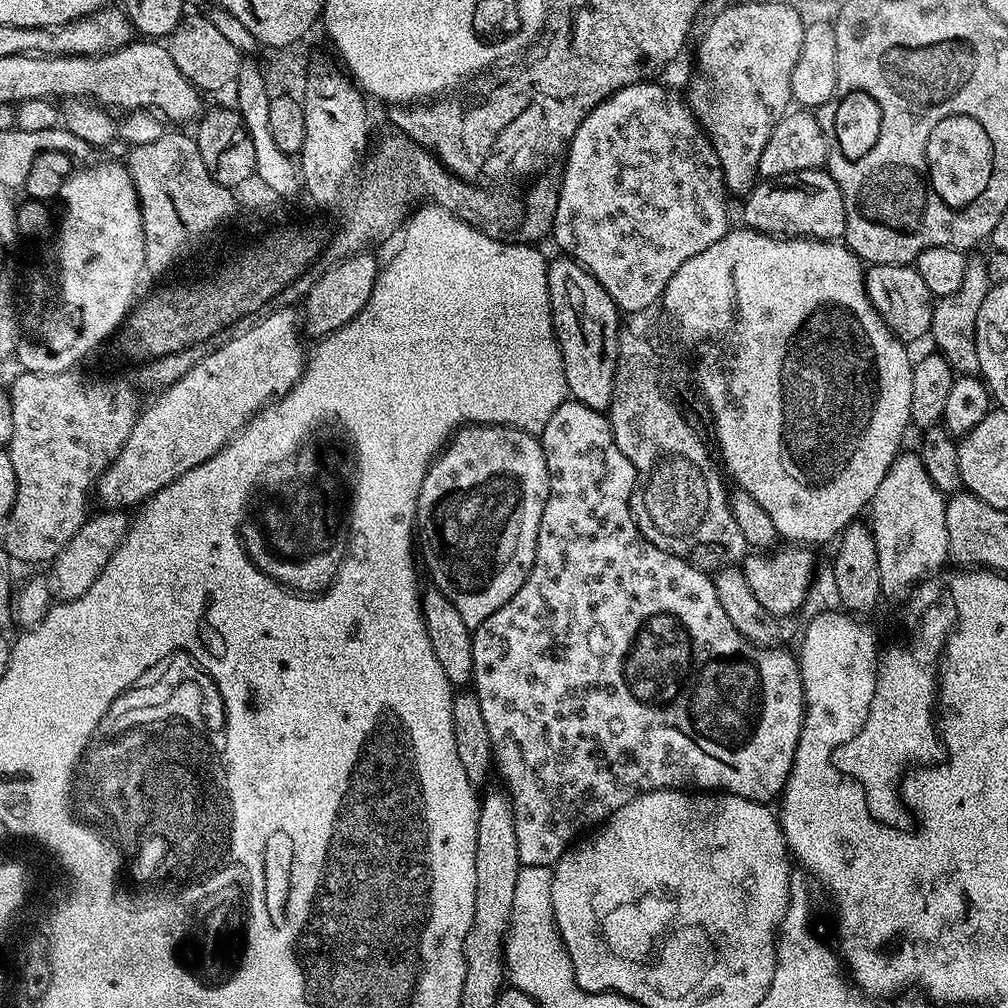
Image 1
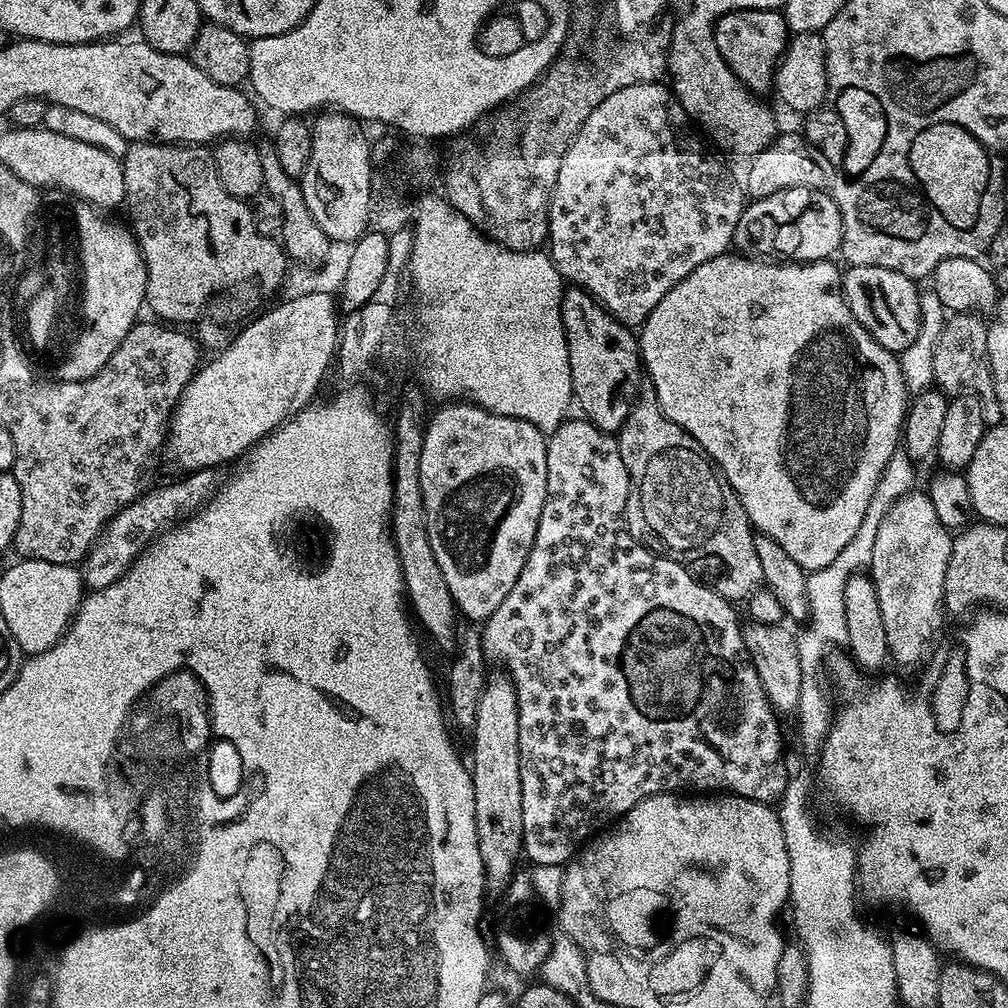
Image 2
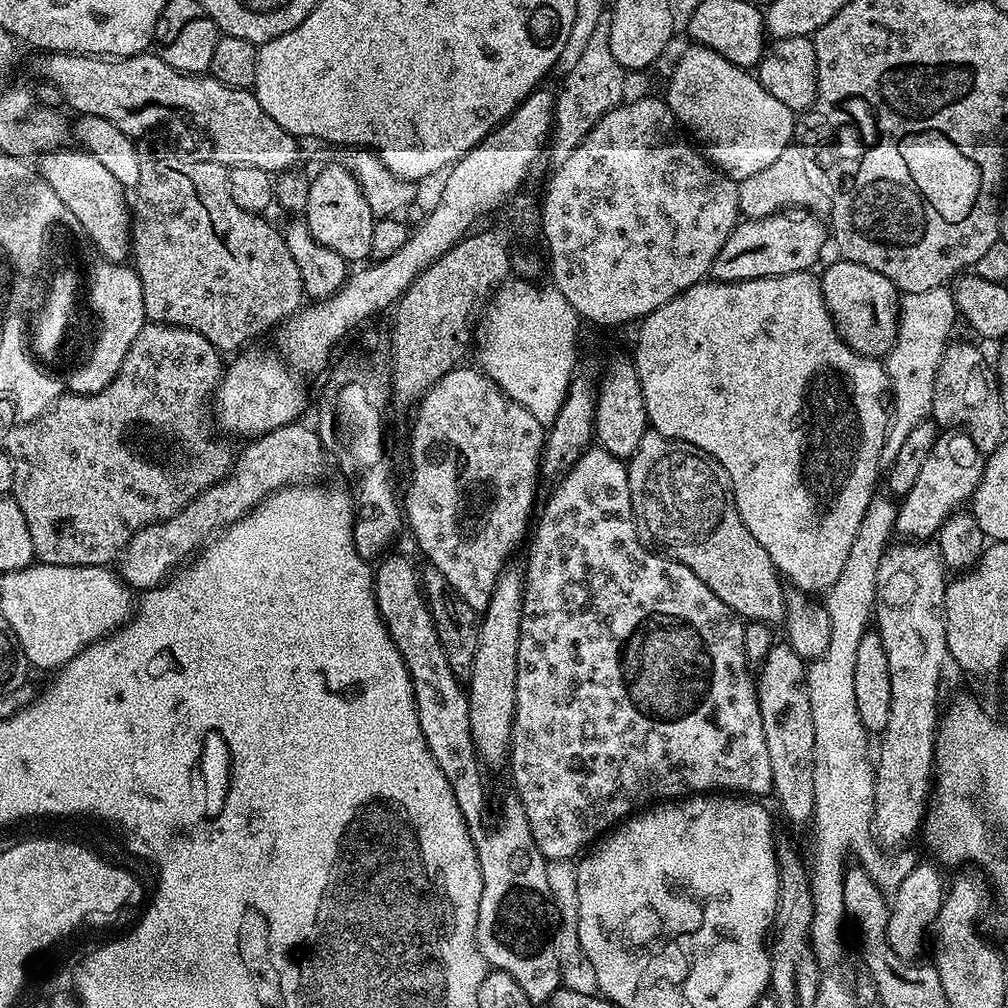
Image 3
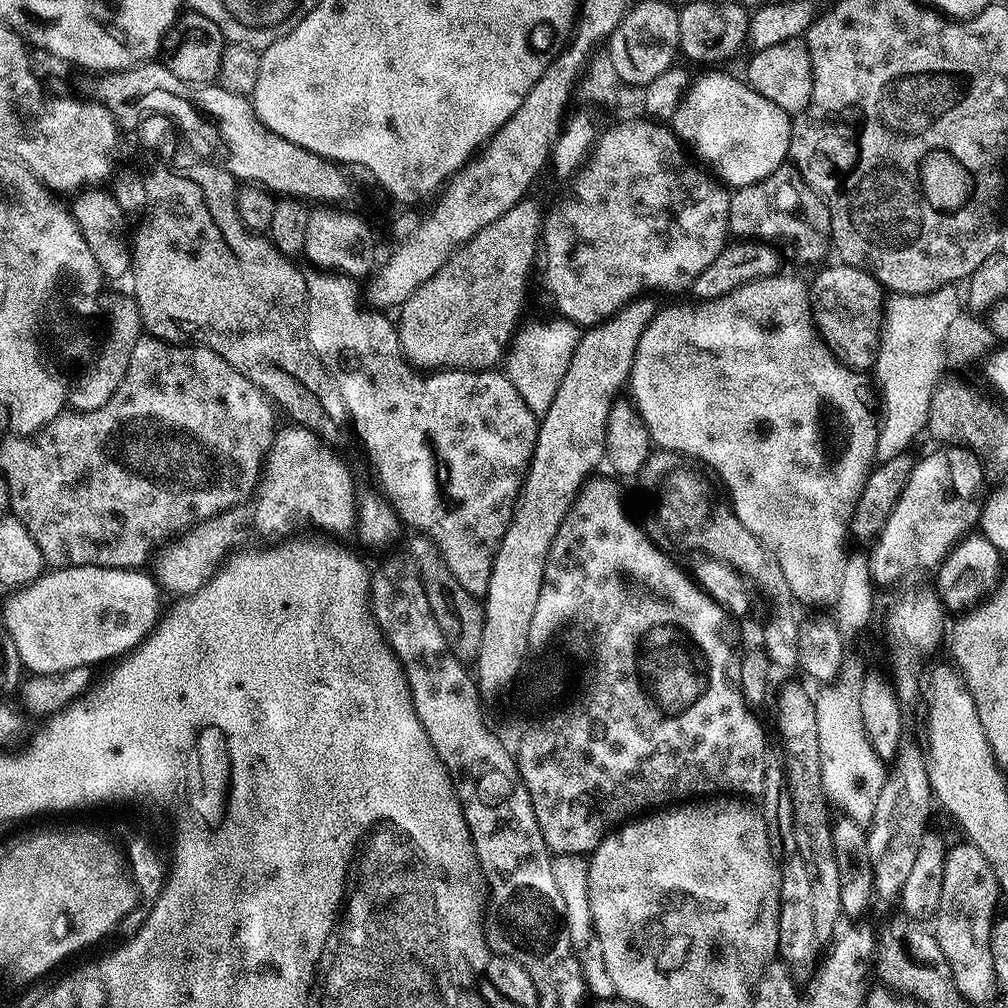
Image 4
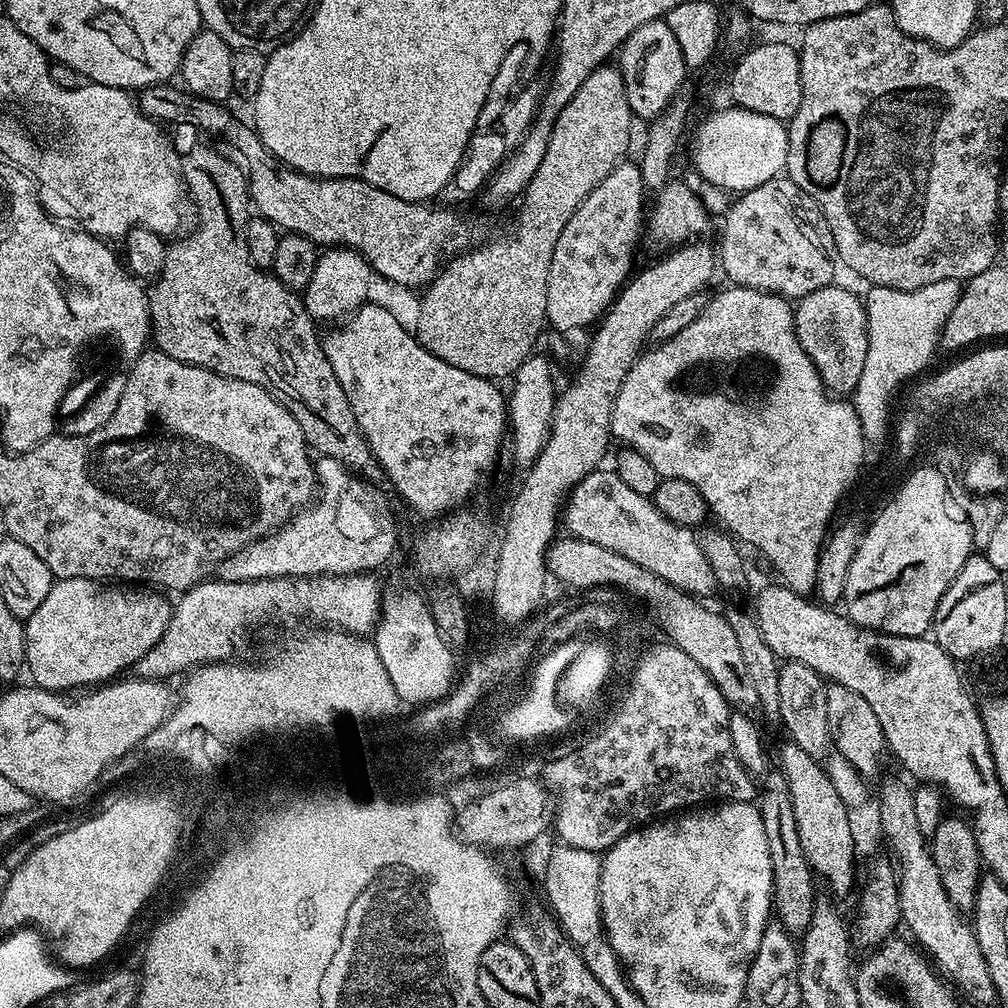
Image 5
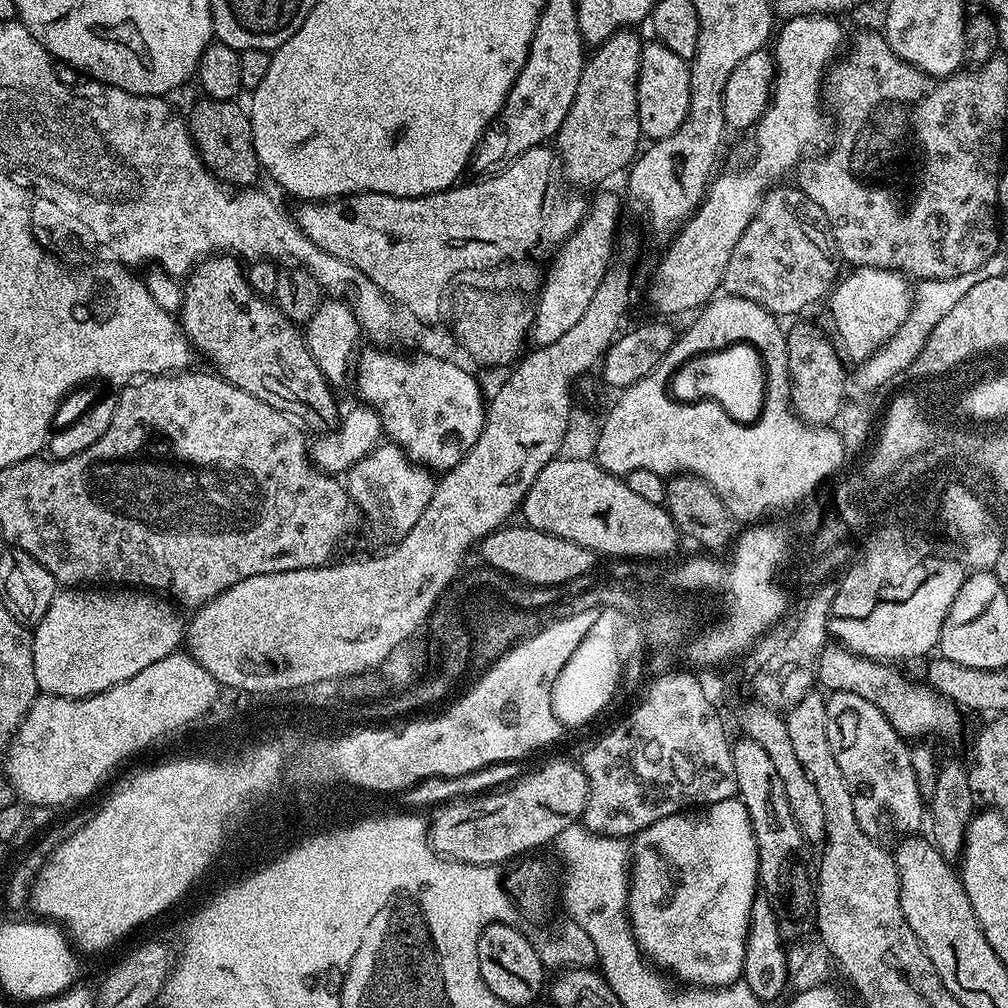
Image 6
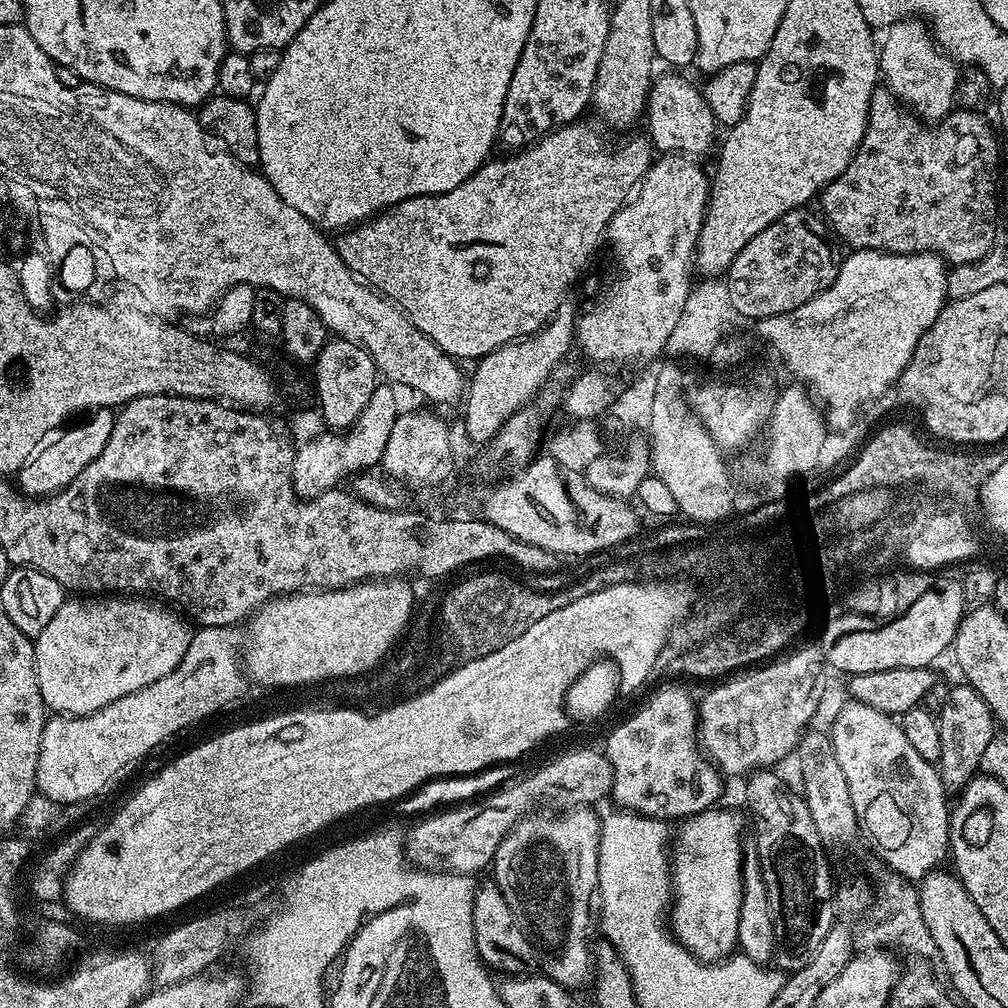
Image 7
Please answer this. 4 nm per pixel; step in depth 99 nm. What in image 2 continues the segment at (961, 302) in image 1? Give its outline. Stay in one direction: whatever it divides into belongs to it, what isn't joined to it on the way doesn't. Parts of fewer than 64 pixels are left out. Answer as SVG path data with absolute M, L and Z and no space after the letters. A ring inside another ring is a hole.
M954 312L945 319L934 346L935 387L949 397L969 392L978 397L984 411L984 419L989 425L1001 423L999 404L992 385L991 366L987 356L987 330L989 325L983 315L975 312Z

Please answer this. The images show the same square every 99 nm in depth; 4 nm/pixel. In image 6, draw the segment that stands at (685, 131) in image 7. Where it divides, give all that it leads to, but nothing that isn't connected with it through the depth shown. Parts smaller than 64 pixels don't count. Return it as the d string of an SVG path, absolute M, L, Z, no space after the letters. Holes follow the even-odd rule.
M659 42L651 43L645 43L642 50L636 93L640 131L649 141L655 142L674 134L688 120L692 70L689 61L678 58L674 50Z

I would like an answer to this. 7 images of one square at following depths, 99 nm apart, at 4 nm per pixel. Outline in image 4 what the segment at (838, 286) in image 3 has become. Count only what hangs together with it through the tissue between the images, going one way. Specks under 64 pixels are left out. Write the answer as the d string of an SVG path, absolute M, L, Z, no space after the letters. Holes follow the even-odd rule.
M835 262L810 280L812 322L824 344L847 368L868 370L876 363L876 349L884 323L885 289L863 268Z

